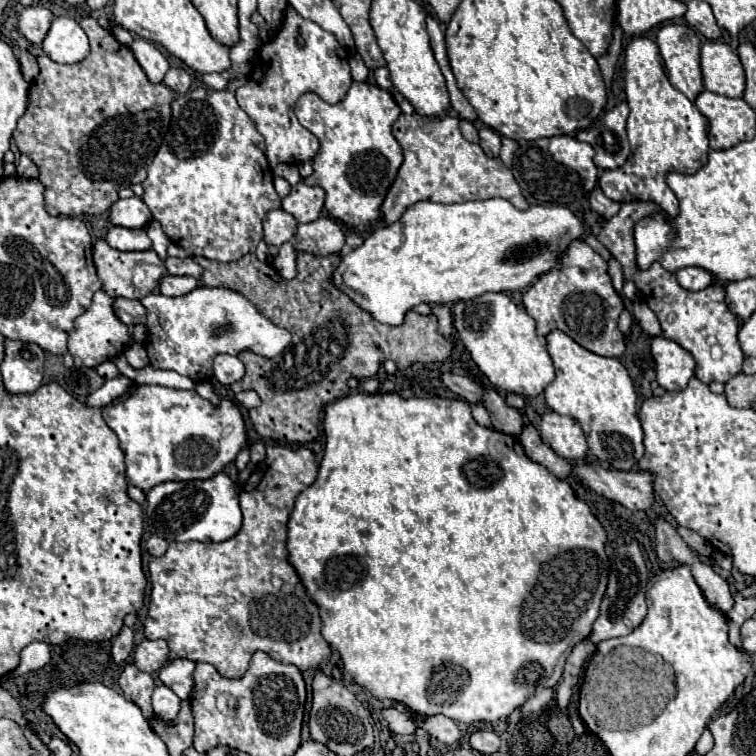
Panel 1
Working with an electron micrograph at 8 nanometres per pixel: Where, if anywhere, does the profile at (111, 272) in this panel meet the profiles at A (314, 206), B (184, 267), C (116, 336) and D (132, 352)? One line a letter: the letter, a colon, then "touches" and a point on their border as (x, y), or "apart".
A: apart
B: touches (165, 265)
C: touches (107, 293)
D: apart

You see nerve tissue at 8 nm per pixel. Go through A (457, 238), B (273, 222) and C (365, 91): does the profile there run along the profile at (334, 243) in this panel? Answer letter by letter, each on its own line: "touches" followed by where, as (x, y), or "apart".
A: touches (371, 233)
B: touches (296, 232)
C: touches (348, 222)

